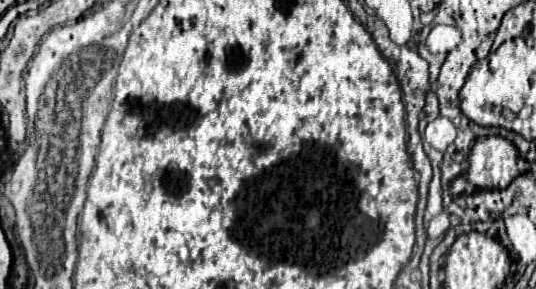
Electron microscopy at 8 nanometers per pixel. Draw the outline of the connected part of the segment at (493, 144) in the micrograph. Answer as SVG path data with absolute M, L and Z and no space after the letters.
M488 136L478 140L468 154L466 180L476 188L504 188L516 176L518 150L510 140L500 136Z

